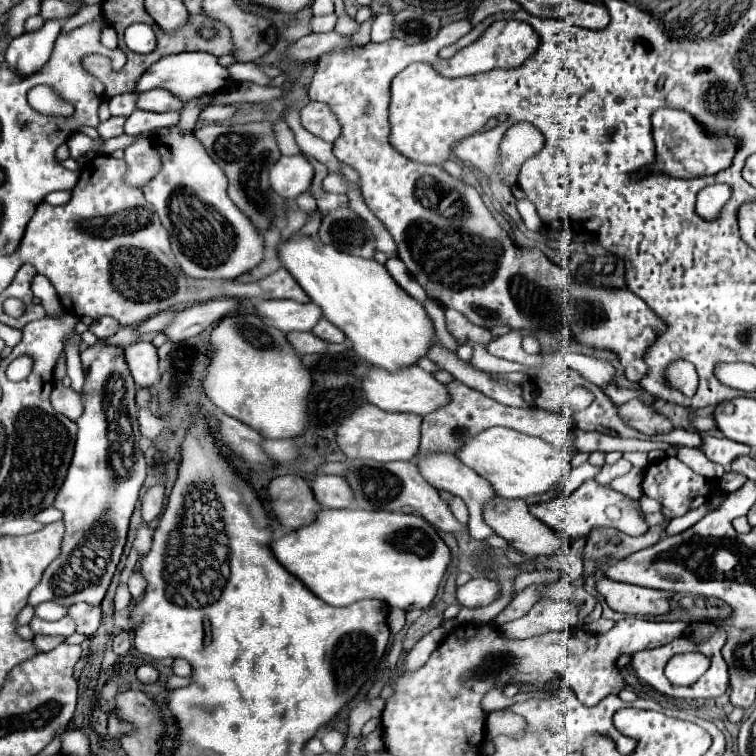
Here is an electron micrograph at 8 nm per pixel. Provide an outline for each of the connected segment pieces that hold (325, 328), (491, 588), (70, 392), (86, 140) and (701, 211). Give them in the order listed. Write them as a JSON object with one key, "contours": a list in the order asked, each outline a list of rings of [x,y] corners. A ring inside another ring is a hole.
{"contours":[[[[322,319],[322,321],[316,325],[316,329],[312,329],[312,333],[314,333],[316,337],[328,341],[328,343],[344,343],[344,341],[346,341],[346,335],[344,335],[336,325],[332,325],[328,319]]],[[[470,579],[456,591],[458,603],[464,607],[490,605],[498,595],[500,595],[500,583],[494,579]]],[[[58,383],[50,395],[52,407],[66,415],[70,421],[76,421],[82,415],[82,397],[80,393],[76,393],[72,387],[64,387],[62,383]]],[[[76,133],[70,137],[68,141],[68,149],[70,149],[70,157],[72,159],[78,159],[82,157],[84,153],[88,153],[90,149],[94,149],[96,153],[100,153],[100,141],[92,141],[90,137],[82,135],[82,133]]],[[[716,183],[716,185],[708,185],[706,189],[702,189],[698,193],[698,201],[696,201],[696,213],[704,219],[718,219],[724,205],[730,201],[732,189],[726,183]]]]}

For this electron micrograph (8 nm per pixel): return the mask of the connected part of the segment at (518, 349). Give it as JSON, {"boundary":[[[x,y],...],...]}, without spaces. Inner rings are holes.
{"boundary":[[[512,329],[510,333],[494,339],[488,347],[494,355],[498,357],[504,357],[504,359],[512,359],[516,363],[522,363],[522,365],[532,365],[532,355],[528,355],[524,349],[522,349],[522,331],[518,329]]]}

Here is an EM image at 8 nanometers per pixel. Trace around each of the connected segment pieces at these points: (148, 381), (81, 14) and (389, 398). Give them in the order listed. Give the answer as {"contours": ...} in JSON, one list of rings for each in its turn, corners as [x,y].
{"contours":[[[[138,341],[134,345],[128,345],[124,349],[126,363],[130,367],[130,373],[140,387],[152,387],[160,381],[160,369],[158,369],[158,353],[156,347],[148,341]]],[[[84,5],[80,11],[64,21],[62,31],[70,31],[83,24],[96,21],[102,16],[101,5]]],[[[372,367],[368,375],[362,379],[362,389],[366,399],[390,413],[414,413],[414,415],[428,415],[440,407],[444,407],[450,401],[450,393],[446,385],[438,383],[432,373],[420,369],[420,367],[408,367],[400,373],[388,373],[380,367]]]]}

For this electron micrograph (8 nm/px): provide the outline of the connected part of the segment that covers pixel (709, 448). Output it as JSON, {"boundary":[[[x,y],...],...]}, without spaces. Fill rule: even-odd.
{"boundary":[[[702,433],[700,451],[702,451],[712,463],[728,465],[728,461],[732,463],[732,459],[736,459],[736,455],[748,455],[752,449],[727,438],[712,437],[710,433]]]}

